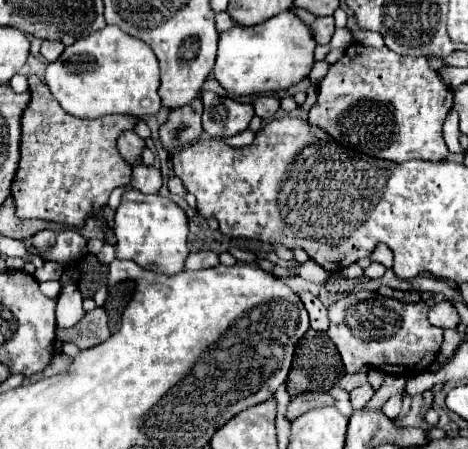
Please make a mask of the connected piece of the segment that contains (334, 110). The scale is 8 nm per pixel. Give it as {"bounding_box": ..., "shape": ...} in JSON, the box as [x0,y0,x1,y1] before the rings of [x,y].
{"bounding_box":[310,43,452,163],"shape":[[[352,43],[346,53],[330,65],[326,77],[318,85],[318,99],[310,109],[310,123],[324,129],[344,147],[358,153],[402,163],[408,159],[444,161],[448,147],[442,139],[442,123],[452,109],[452,89],[428,65],[428,57],[402,57],[388,47],[374,49],[370,45]]]}

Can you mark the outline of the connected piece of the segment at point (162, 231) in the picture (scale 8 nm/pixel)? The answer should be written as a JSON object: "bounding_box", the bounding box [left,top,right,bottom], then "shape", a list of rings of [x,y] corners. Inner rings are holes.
{"bounding_box":[114,188,190,275],"shape":[[[131,188],[123,193],[114,221],[118,259],[132,259],[144,269],[168,275],[180,273],[184,269],[184,259],[190,253],[186,245],[188,219],[186,213],[174,201],[159,194],[143,194]]]}

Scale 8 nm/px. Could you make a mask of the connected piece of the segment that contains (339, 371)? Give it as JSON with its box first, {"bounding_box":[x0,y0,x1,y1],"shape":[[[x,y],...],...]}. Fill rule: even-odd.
{"bounding_box":[286,329,344,397],"shape":[[[308,329],[306,335],[296,345],[294,363],[292,363],[290,375],[286,379],[288,393],[294,397],[294,395],[304,393],[304,391],[330,391],[342,377],[344,377],[344,365],[340,361],[338,349],[332,345],[330,337],[322,331]]]}

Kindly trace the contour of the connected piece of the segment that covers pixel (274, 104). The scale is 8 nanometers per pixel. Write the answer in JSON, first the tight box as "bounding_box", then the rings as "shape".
{"bounding_box":[254,95,280,119],"shape":[[[264,95],[264,97],[258,97],[254,101],[254,111],[262,119],[270,119],[278,109],[280,109],[280,99],[278,97],[266,97]]]}

